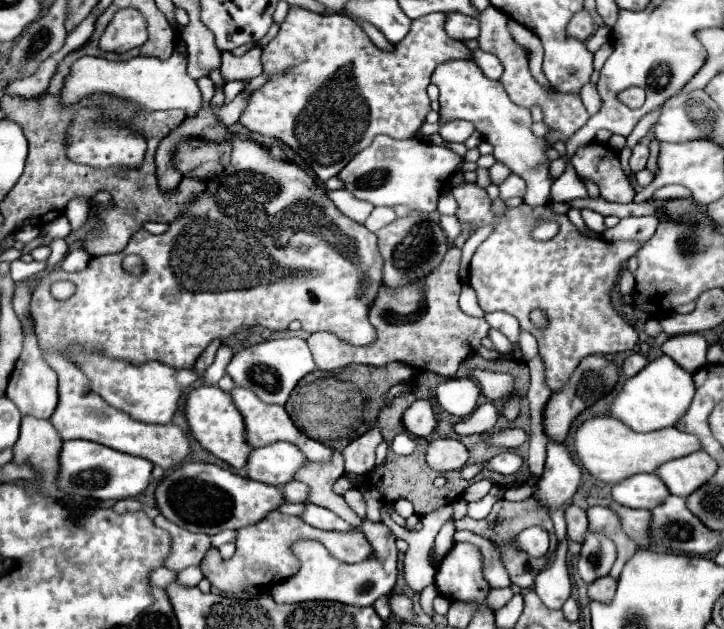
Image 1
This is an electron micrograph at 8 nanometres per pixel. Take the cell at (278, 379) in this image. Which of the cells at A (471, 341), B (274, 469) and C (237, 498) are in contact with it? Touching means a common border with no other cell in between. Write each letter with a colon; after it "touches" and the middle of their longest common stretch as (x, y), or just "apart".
A: touches (311, 353)
B: apart
C: apart

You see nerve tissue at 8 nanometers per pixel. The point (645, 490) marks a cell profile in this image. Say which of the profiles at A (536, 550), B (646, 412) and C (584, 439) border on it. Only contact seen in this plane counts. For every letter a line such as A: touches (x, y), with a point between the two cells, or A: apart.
A: apart
B: apart
C: touches (633, 475)

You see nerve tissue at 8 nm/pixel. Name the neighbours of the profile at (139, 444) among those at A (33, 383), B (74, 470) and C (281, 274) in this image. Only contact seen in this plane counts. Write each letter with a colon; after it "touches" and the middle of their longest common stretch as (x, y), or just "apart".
A: touches (57, 381)
B: touches (112, 448)
C: touches (57, 353)

